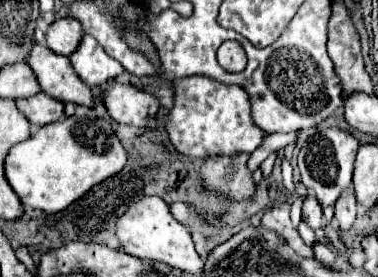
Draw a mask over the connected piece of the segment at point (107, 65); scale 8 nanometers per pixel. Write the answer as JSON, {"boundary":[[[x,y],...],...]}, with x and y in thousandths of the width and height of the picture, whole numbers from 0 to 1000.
{"boundary":[[[220,119],[214,170],[204,170],[204,184],[193,184],[193,199],[183,199],[183,213],[188,213],[198,264],[235,314],[272,307],[288,285],[299,285],[331,256],[320,242],[320,227],[310,227],[299,206],[288,206],[278,191],[278,177],[257,155],[257,141],[246,141],[235,119]]]}

